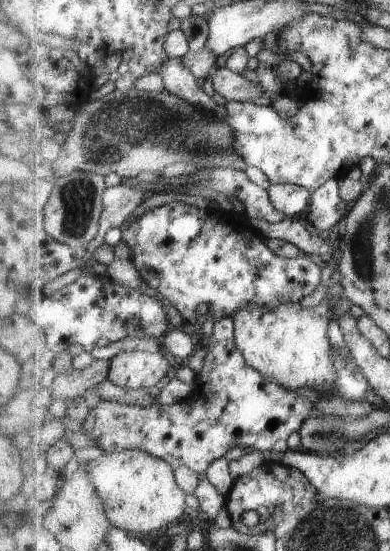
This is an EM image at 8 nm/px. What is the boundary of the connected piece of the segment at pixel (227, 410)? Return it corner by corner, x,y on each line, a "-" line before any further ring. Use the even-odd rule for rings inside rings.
225,318
214,323
210,350
205,356
203,370
195,378
195,393
187,399
173,405
157,403
148,408
101,399
92,410
89,410
81,424
83,432
103,452
118,452
124,449
141,450
168,461
175,469
179,466
192,469
199,477
199,485
193,495
198,500
198,508
208,515
209,522
219,515
223,507
226,507
226,497
217,492
208,480
208,467
216,459
225,457
234,447
241,447
244,450
257,449
262,453
289,451
288,438
292,433
298,432
305,420
314,414
314,403
322,396
322,392
315,392
308,388
301,392
294,392
273,380
268,380
245,361
244,354
236,346
235,337
233,318

